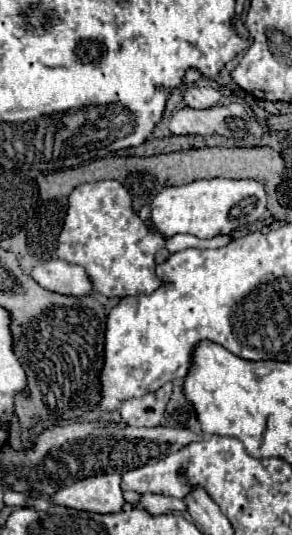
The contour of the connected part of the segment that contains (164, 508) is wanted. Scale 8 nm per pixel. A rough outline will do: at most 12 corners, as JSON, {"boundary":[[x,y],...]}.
{"boundary":[[141,494],[139,506],[151,516],[183,512],[185,502],[163,494]]}

